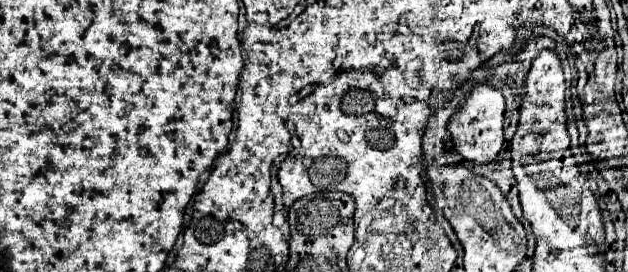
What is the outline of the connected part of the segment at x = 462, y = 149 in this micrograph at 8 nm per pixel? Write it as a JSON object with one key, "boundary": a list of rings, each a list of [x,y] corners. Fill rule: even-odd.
{"boundary":[[[492,85],[474,87],[466,97],[464,107],[448,121],[448,131],[456,151],[465,160],[474,161],[477,164],[494,161],[504,143],[504,114],[505,99],[500,91],[496,91]]]}

